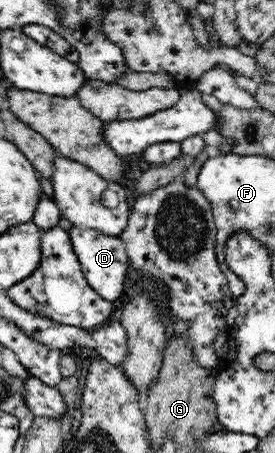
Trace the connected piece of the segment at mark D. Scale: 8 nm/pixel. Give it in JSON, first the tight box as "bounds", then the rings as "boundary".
{"bounds":[68,226,130,303],"boundary":[[[72,226],[68,232],[88,284],[111,303],[118,299],[124,292],[126,272],[130,268],[126,246],[122,243],[121,237],[108,236],[98,230],[83,229],[78,226]]]}

